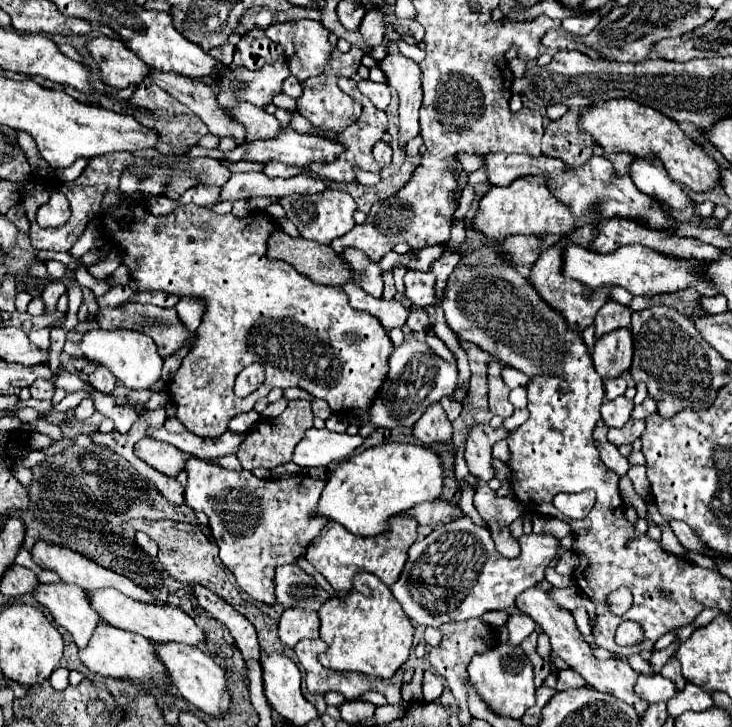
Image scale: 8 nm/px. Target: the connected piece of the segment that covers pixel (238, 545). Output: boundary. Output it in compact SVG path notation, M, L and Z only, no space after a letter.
M196 457L186 461L186 505L210 517L212 535L222 563L234 573L236 583L254 601L276 605L274 575L280 565L296 565L308 545L320 535L326 519L312 517L324 489L322 479L294 475L288 479L258 479L250 471L228 471Z

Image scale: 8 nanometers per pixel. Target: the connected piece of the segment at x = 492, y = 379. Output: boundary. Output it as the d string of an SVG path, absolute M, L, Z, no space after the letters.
M496 359L490 361L490 365L488 365L488 385L490 385L488 397L490 397L490 411L504 419L504 417L510 417L514 413L514 407L508 401L510 387L500 377L502 369L504 369L504 365L500 361L496 361Z

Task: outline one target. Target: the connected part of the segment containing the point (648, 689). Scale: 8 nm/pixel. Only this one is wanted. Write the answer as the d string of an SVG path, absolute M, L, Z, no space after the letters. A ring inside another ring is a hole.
M638 675L634 691L642 699L646 699L648 703L668 701L670 697L676 695L674 683L668 681L668 679L664 679L662 675Z

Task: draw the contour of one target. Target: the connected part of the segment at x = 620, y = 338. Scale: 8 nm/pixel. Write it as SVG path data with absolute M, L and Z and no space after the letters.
M616 329L610 335L596 339L592 349L594 369L602 379L620 377L632 363L632 333L630 329Z

